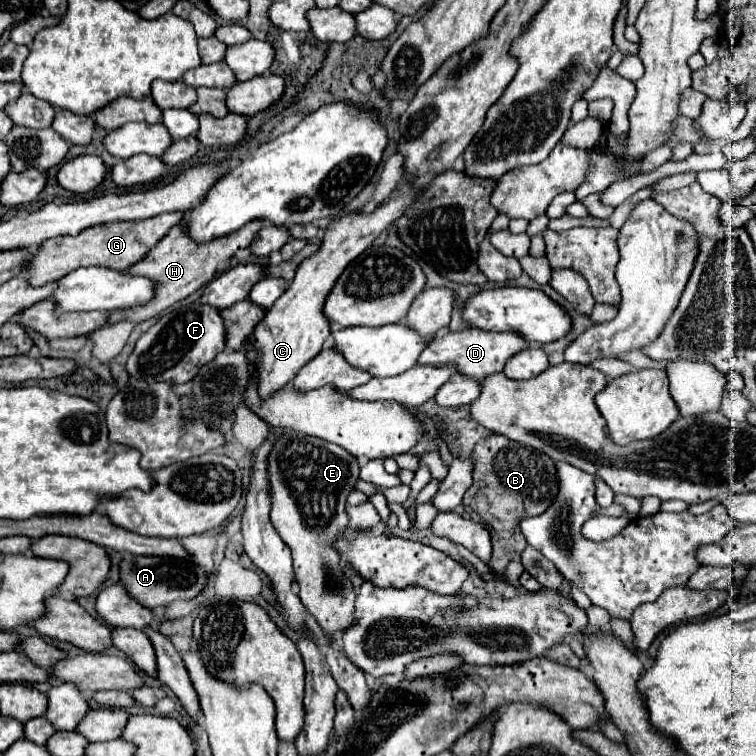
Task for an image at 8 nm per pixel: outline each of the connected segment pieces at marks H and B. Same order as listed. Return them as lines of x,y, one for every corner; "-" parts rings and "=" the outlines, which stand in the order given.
181,223
175,225
141,261
137,261
135,265
131,265
125,271
131,277
149,277
155,283
153,299
145,305
133,307
133,309
109,313
107,325
115,325
119,321
131,321
131,323
147,321
147,319
155,317
157,313
161,313
163,309
171,307
173,303
177,303
177,301
189,297
191,293
195,293
197,289
205,287
213,279
217,265
221,261
229,261
235,255
235,251
249,247
249,241
253,241
253,237
257,235
259,229
261,229
261,225
247,225
245,229
239,229
237,233
231,233
229,237
225,237
225,241
211,241
209,245
189,245
189,241
185,241
185,233
181,233
=
487,435
473,449
473,485
465,491
463,507
473,521
485,523
493,541
491,571
503,577
513,587
519,585
523,573
521,551
527,547
523,533
519,531
519,521
525,517
537,517
549,509
559,493
557,467
553,459
527,445
509,441
503,435

